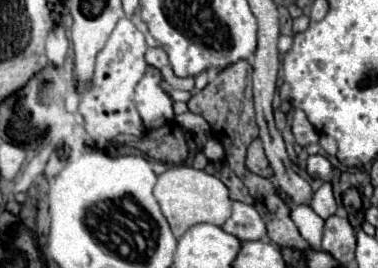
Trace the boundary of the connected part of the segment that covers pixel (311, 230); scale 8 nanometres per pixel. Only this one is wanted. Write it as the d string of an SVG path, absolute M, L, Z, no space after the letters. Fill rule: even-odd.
M305 204L295 206L295 208L291 210L291 218L293 218L293 222L297 224L301 236L303 236L313 248L319 250L325 220L319 218L319 216L311 210L311 206L305 206Z

